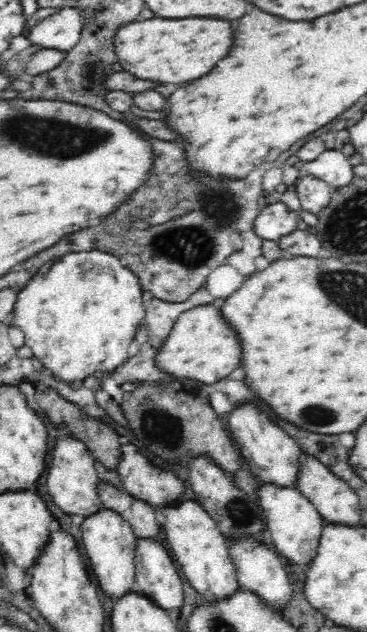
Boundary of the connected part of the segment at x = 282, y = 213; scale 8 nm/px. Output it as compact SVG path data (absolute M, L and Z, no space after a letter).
M281 201L267 206L254 219L255 233L264 240L280 240L295 231L299 212L290 210Z

